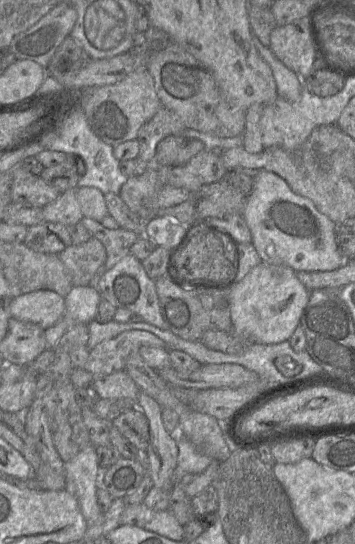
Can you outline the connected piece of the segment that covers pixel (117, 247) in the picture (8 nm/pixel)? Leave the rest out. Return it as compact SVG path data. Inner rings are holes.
M84 217L81 222L90 231L93 237L98 239L105 247L107 259L105 264L97 271L90 282L90 287L98 290L100 277L104 272L115 266L123 257L130 253L133 244L140 236L123 228L108 229L100 222Z

